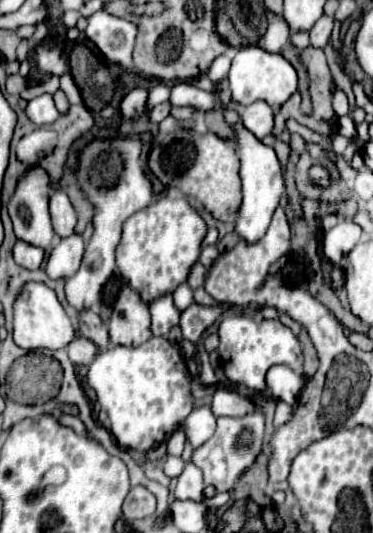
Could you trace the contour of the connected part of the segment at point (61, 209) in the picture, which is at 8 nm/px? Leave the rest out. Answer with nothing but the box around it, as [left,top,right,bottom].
[49,191,77,237]

